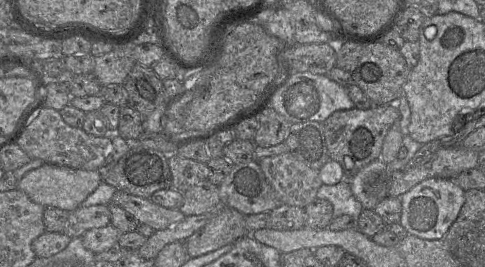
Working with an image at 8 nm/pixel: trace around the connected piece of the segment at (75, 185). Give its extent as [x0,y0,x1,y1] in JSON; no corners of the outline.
[17,164,102,212]

